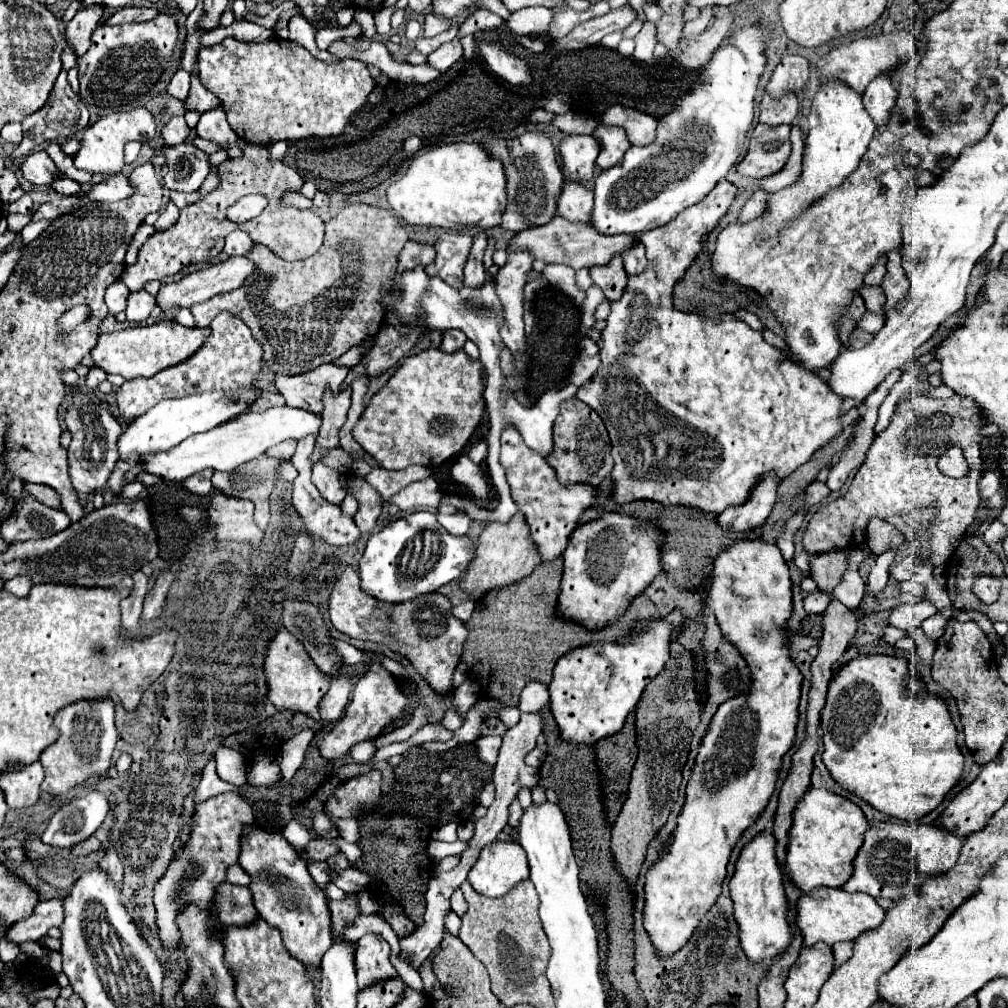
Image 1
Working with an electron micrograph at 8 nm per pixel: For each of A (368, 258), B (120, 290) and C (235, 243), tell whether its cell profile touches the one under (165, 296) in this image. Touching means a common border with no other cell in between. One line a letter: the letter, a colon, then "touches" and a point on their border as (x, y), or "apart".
A: touches (223, 292)
B: apart
C: touches (237, 255)

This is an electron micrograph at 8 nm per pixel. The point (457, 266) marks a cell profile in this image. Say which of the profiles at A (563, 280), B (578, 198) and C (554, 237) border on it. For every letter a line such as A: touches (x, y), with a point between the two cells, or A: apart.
A: apart
B: apart
C: apart

